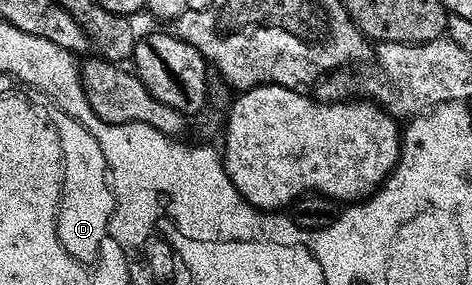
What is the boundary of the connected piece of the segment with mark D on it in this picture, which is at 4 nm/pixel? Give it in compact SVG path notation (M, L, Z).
M57 103L52 108L52 114L54 114L56 128L60 130L62 144L64 146L84 146L84 148L78 148L66 158L68 178L66 178L64 206L58 218L58 230L62 230L62 240L66 248L72 254L79 256L82 263L96 263L100 259L102 242L108 240L114 233L116 190L113 184L113 171L110 169L105 151L101 149L101 141L73 113L65 111L64 114L58 114L60 109L62 109L61 105Z

